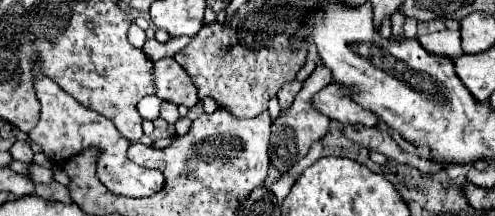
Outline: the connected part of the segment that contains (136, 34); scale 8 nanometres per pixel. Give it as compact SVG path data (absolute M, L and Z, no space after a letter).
M131 24L131 28L129 28L129 42L135 46L135 48L143 48L143 44L145 44L145 32L137 26L137 24Z

